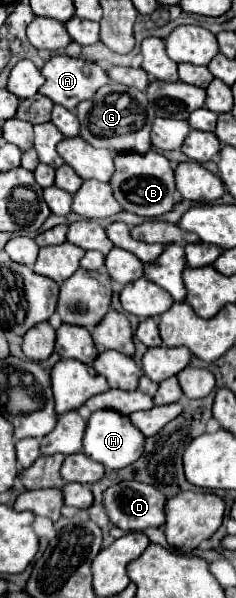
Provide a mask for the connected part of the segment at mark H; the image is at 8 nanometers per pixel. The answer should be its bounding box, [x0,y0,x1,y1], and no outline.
[83,410,145,468]

